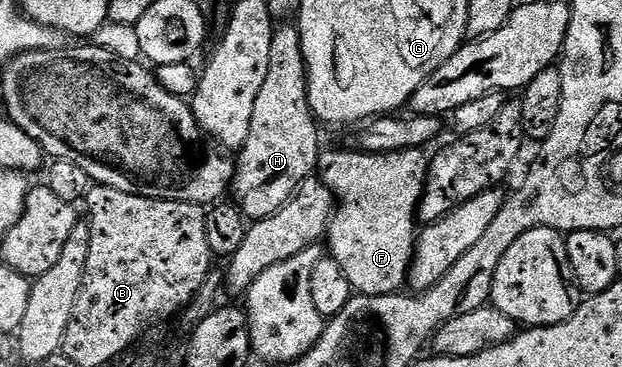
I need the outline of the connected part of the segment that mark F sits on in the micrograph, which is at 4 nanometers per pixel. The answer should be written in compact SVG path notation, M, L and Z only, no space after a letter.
M354 148L354 150L326 149L317 160L316 173L335 199L335 209L330 217L327 231L327 242L329 240L328 253L337 261L339 268L343 268L347 280L353 285L353 289L358 295L383 296L384 294L395 294L406 285L409 276L409 265L413 259L413 247L417 245L419 237L417 205L421 202L421 194L425 191L425 175L429 172L430 155L425 153L426 151L421 148L415 150L396 150L390 154L367 154L357 148Z

